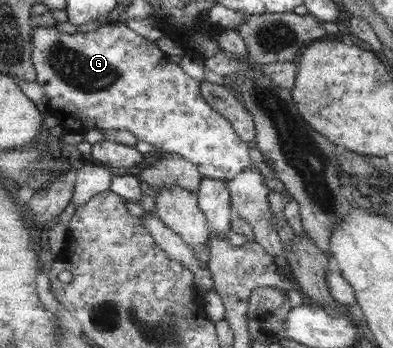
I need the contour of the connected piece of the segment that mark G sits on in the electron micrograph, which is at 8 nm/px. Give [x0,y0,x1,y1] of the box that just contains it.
[32,21,253,181]

